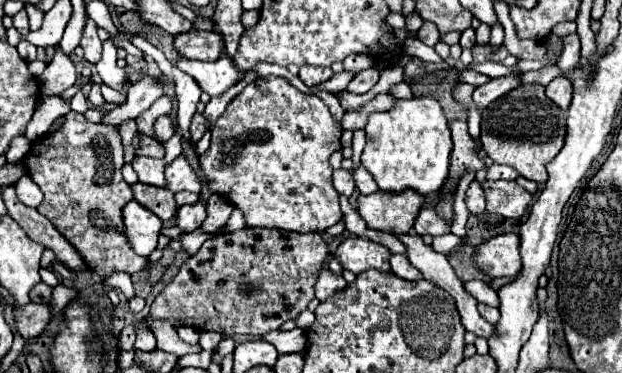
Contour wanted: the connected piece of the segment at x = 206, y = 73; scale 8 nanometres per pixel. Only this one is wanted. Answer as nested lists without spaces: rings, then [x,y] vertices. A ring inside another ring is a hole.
[[[221,51],[221,57],[215,61],[195,61],[179,57],[177,67],[183,73],[191,75],[199,83],[199,87],[211,97],[223,95],[245,77],[245,71],[239,71],[235,61],[225,51]]]

